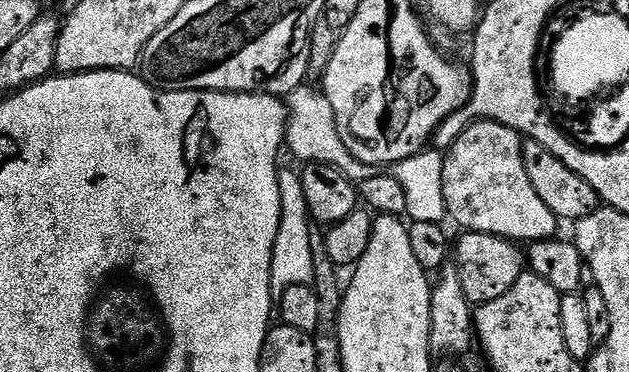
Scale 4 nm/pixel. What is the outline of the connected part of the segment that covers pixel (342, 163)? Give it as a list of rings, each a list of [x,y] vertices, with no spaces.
[[[300,86],[287,93],[287,138],[286,147],[297,159],[307,164],[328,164],[339,168],[346,176],[356,182],[369,175],[368,165],[362,164],[345,146],[341,134],[337,130],[337,122],[333,114],[333,106],[329,106],[329,98],[323,95],[318,87]]]

